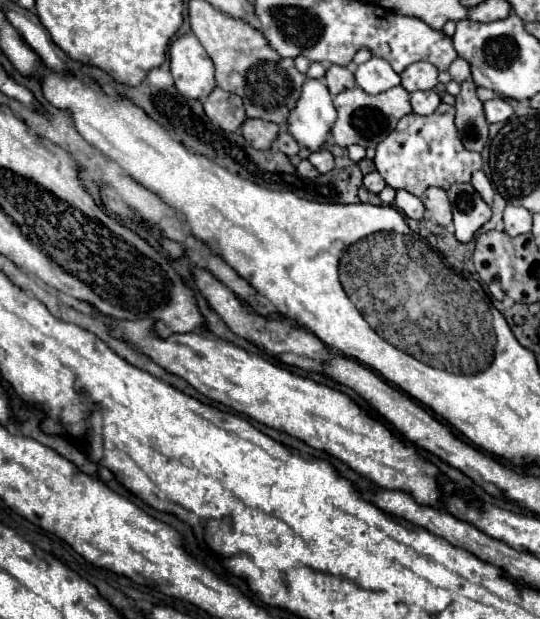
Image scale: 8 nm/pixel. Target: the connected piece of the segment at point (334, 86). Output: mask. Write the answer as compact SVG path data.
M329 66L327 74L325 74L325 84L331 92L331 96L347 90L347 88L353 88L355 86L355 78L351 74L349 68L343 68L343 66Z

